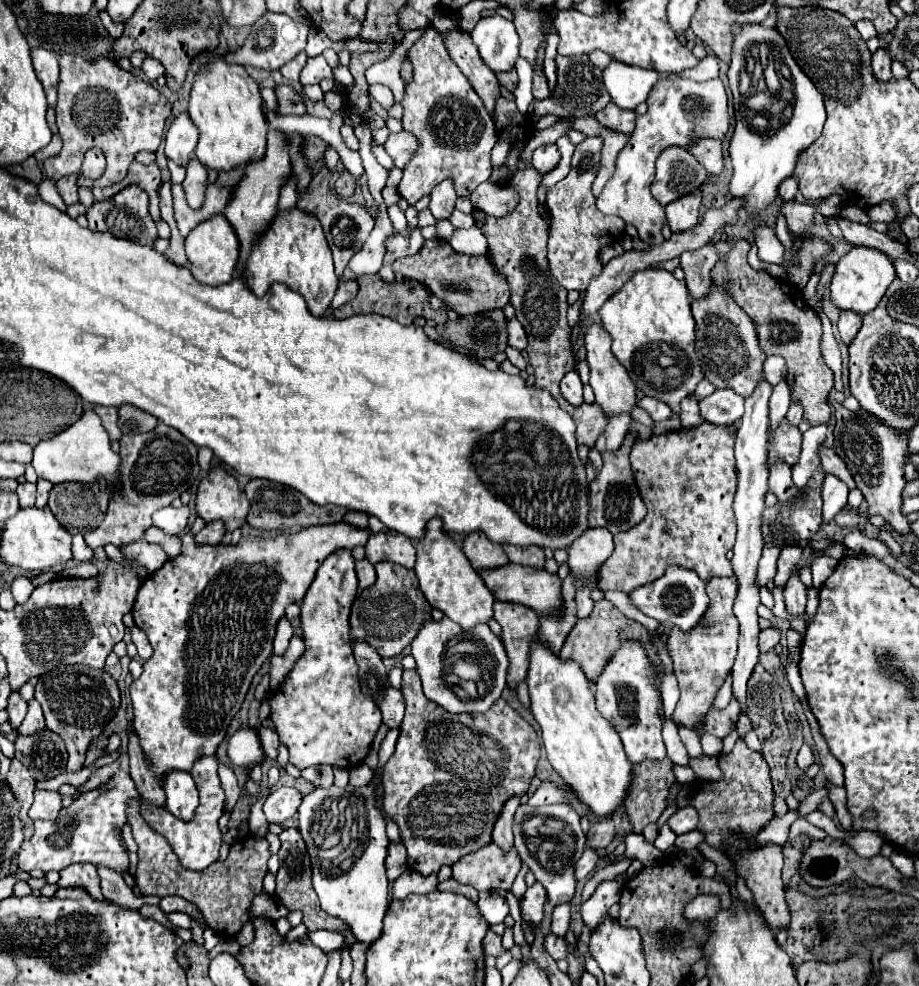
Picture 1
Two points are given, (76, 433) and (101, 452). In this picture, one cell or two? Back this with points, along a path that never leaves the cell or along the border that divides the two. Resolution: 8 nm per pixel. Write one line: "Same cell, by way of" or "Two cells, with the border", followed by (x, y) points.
Same cell, by way of (89, 444)

